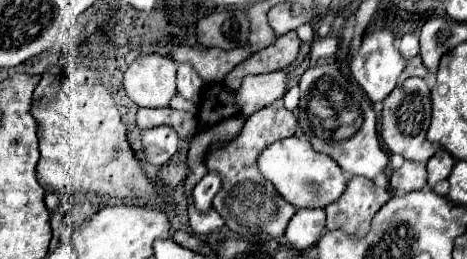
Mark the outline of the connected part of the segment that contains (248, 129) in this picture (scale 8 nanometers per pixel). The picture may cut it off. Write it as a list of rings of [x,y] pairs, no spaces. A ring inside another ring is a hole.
[[[278,100],[276,104],[270,104],[268,108],[252,114],[246,120],[244,130],[240,132],[238,138],[222,144],[220,148],[212,148],[206,154],[206,160],[204,160],[206,168],[216,170],[222,176],[222,190],[214,198],[214,210],[226,220],[226,226],[238,236],[280,238],[284,236],[288,222],[296,214],[296,208],[276,192],[272,182],[266,180],[256,166],[260,152],[266,146],[274,144],[276,140],[294,136],[296,126],[298,124],[294,114],[284,108],[282,100]]]

